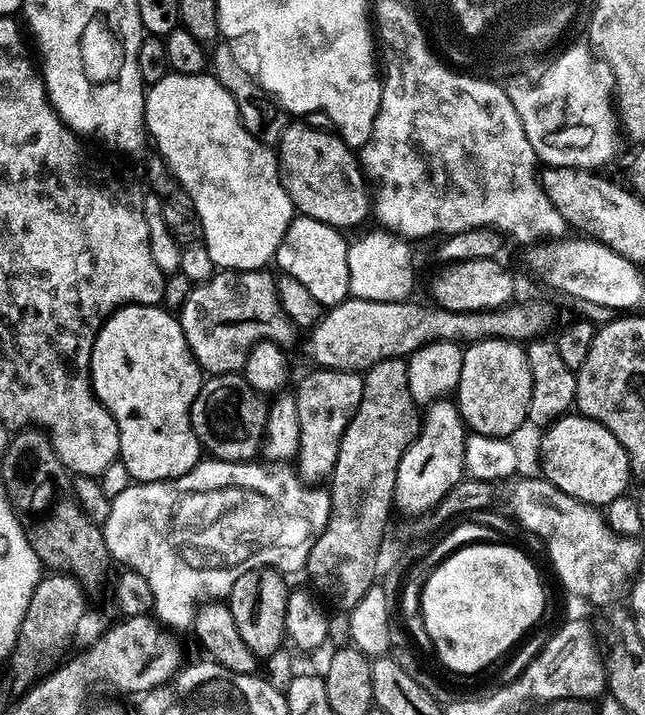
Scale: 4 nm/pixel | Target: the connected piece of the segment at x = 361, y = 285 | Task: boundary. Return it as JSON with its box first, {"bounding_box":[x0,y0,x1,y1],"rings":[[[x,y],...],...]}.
{"bounding_box":[348,228,414,302],"rings":[[[384,228],[372,230],[348,245],[350,292],[353,299],[390,302],[409,299],[414,286],[414,256],[407,239]]]}

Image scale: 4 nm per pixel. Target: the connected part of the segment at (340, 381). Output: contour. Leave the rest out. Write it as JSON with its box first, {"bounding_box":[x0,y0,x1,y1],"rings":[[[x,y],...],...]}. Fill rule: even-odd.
{"bounding_box":[294,368,364,479],"rings":[[[316,368],[309,376],[302,377],[300,385],[294,388],[300,426],[298,468],[303,479],[331,477],[332,468],[338,458],[338,446],[342,442],[342,434],[350,418],[358,410],[363,385],[364,377],[361,373]]]}

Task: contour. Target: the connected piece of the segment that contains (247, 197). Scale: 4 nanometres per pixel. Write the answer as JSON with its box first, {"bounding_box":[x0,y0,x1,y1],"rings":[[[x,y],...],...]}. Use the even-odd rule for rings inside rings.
{"bounding_box":[144,71,294,272],"rings":[[[169,71],[168,76],[162,78],[162,82],[147,85],[144,93],[144,126],[151,143],[152,140],[156,143],[157,148],[155,149],[158,151],[158,155],[168,165],[168,171],[174,177],[175,183],[184,187],[184,192],[188,195],[188,200],[192,203],[197,218],[200,219],[200,228],[204,231],[202,242],[206,246],[206,250],[210,250],[210,258],[216,263],[217,269],[233,272],[254,272],[263,269],[268,264],[271,265],[278,246],[282,242],[290,222],[294,219],[294,209],[280,175],[280,161],[277,153],[269,145],[264,144],[261,140],[256,140],[248,133],[246,126],[240,121],[236,99],[230,94],[230,90],[226,90],[226,86],[218,83],[215,75],[212,74],[195,76],[194,74],[178,74]]]}

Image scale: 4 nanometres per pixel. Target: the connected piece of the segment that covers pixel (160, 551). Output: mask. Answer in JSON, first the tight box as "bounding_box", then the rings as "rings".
{"bounding_box":[102,458,332,630],"rings":[[[215,458],[201,459],[199,464],[193,466],[186,474],[182,474],[176,480],[159,480],[158,482],[129,482],[126,490],[122,490],[122,494],[111,497],[112,505],[110,506],[110,514],[106,514],[106,522],[102,525],[104,541],[106,542],[106,550],[109,557],[113,561],[116,560],[125,569],[142,574],[142,578],[146,578],[146,582],[150,586],[150,594],[152,595],[152,606],[154,616],[157,621],[165,629],[175,630],[174,628],[191,629],[196,623],[198,609],[213,602],[223,601],[230,594],[230,590],[234,586],[234,582],[238,582],[238,578],[230,578],[230,574],[224,574],[228,566],[238,564],[240,560],[248,560],[250,556],[254,556],[256,548],[260,546],[274,546],[284,542],[286,538],[292,536],[290,530],[290,504],[298,504],[298,502],[312,502],[312,506],[332,506],[332,498],[327,487],[311,488],[311,483],[305,482],[298,475],[297,469],[288,462],[237,462],[235,460],[218,460]]]}

